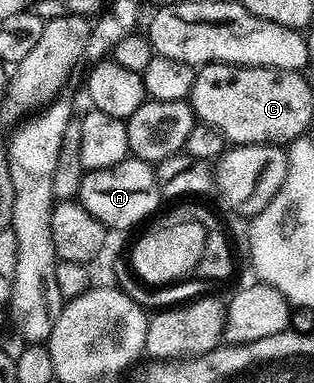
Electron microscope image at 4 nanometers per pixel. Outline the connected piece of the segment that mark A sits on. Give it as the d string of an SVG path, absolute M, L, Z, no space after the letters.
M128 157L109 169L97 169L84 174L77 202L104 227L115 231L127 231L147 219L161 204L155 167L134 157Z

